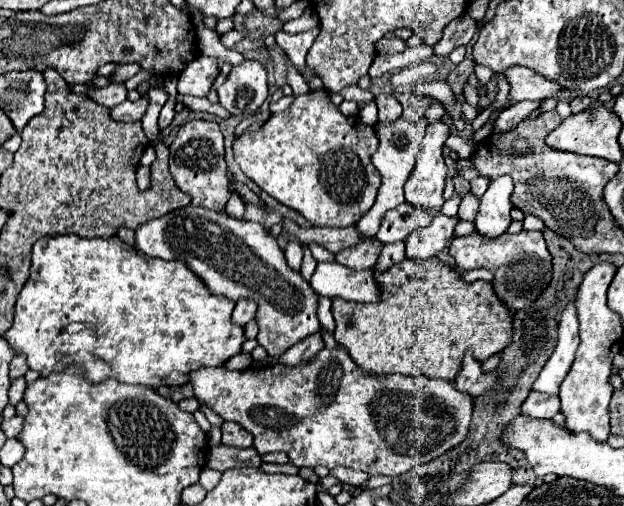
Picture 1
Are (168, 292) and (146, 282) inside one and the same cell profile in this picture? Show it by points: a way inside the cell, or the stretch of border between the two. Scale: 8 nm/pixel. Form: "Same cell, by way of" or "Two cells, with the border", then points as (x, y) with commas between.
Same cell, by way of (168, 289)

